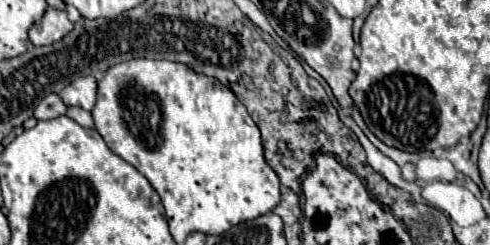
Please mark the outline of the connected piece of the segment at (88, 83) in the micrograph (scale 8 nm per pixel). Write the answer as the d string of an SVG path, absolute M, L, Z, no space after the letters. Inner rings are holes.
M93 75L87 77L79 77L77 81L69 83L59 97L63 99L65 105L77 105L83 107L85 111L91 111L97 99L97 79Z

